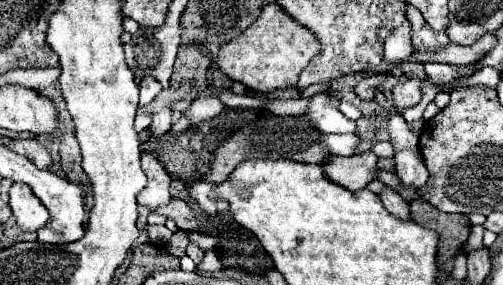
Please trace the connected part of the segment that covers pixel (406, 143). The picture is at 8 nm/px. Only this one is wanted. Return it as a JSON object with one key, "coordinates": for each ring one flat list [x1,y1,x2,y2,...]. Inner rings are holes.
{"coordinates":[[391,116,389,120,389,134,391,144,395,146,395,162,397,162,397,176,401,186,407,188,421,188,425,186,429,172,423,164,423,160,417,156,419,148,419,136,415,136,403,116]]}

